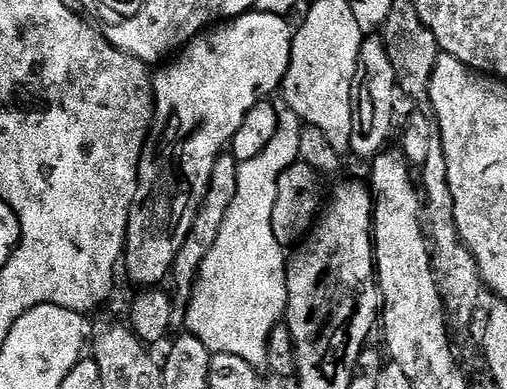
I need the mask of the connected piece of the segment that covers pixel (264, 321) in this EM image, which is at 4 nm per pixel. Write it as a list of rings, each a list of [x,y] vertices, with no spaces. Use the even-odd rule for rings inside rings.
[[[275,104],[277,110],[277,132],[269,141],[269,146],[255,158],[249,158],[238,165],[236,196],[221,223],[220,233],[212,249],[201,262],[199,277],[192,290],[191,300],[186,308],[185,328],[196,336],[211,353],[224,352],[245,358],[259,370],[267,363],[268,344],[271,332],[281,324],[287,314],[287,266],[289,256],[284,245],[277,242],[273,234],[273,202],[277,198],[277,182],[287,167],[299,160],[298,138],[301,121],[288,104]]]

